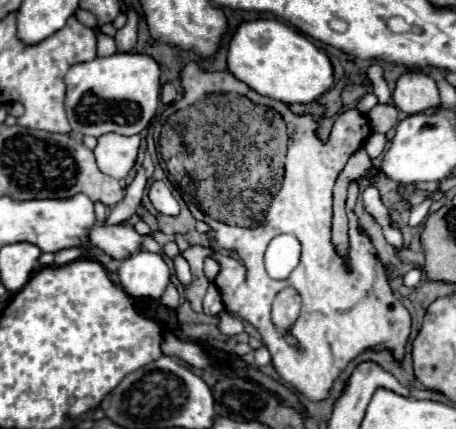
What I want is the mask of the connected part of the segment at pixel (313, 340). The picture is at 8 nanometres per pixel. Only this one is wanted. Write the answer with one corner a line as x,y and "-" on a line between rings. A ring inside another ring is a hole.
189,61
181,73
179,73
179,79
181,79
181,87
185,91
185,95
207,95
209,93
239,93
251,100
256,105
265,105
275,109
278,113
283,113
283,119
287,121
287,133
289,133
289,151
287,151
287,173
285,173
285,181
283,181
283,187
281,191
275,195
271,207
269,207
269,213
265,217
265,221
259,225
259,227
229,227
229,225
223,225
221,221
215,221
205,215
199,207
192,201
186,202
189,210
196,220
209,223
209,227
213,229
215,233
215,239
221,247
225,247
227,251
235,251
237,257
243,261
243,265
247,267
247,289
249,291
241,291
239,299
233,301
235,307
229,307
227,311
233,313
233,315
239,315
241,319
245,319
249,325
253,325
261,339
265,341
267,349
271,351
271,357
273,357
273,367
275,371
279,373
279,377
289,383
291,387
295,387
297,391
301,391
305,397
313,399
313,401
321,401
327,397
327,391
331,389
333,385
333,379
347,367
347,363
357,357
361,351
365,349
383,349
383,347
389,347
393,349
395,357
401,359
403,357
403,351
405,351
405,343
407,343
407,337
411,333
411,317
409,317
409,311
405,309
405,305
393,295
391,291
391,285
387,281
387,273
385,273
385,267
383,263
379,261
377,257
377,249
371,241
371,237
359,229
359,217
355,213
355,203
357,203
357,197
359,197
359,187
353,183
351,189
349,189
349,197
347,197
347,217
349,217
349,237
351,237
351,249
349,249
349,263
351,263
351,269
347,271
345,267
345,261
335,253
333,249
333,243
331,243
331,219
333,219
333,199
331,199
331,191
333,191
333,185
337,181
337,175
343,171
345,163
349,161
349,157
359,151
367,139
371,137
371,125
369,125
369,119
359,111
359,109
349,109
345,111
337,123
335,123
335,137
329,137
327,143
323,143
317,135
317,121
313,119
313,115
295,115
287,103
283,101
277,101
266,96
262,96
249,88
243,82
237,80
230,72
211,72
205,71
197,61
-
281,233
291,233
299,239
301,243
301,256
297,269
285,279
285,281
275,281
267,275
265,271
265,265
263,265
263,255
265,255
265,249
269,245
269,241
-
285,287
293,287
295,291
301,291
301,315
297,317
297,321
293,323
293,327
289,329
291,337
297,339
297,345
291,345
285,335
273,325
271,321
271,305
273,305
273,299
275,295
285,289

